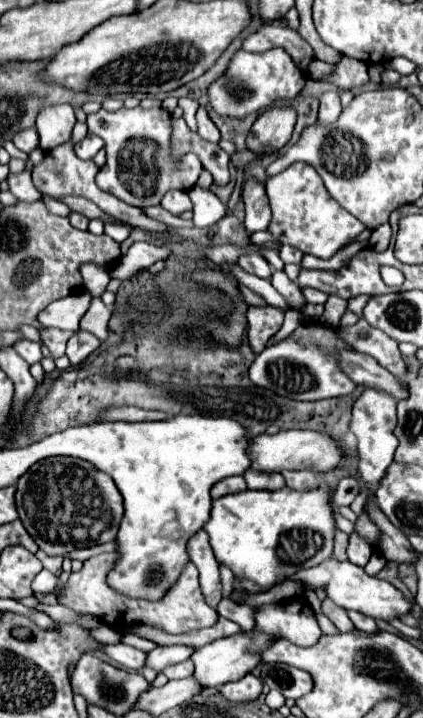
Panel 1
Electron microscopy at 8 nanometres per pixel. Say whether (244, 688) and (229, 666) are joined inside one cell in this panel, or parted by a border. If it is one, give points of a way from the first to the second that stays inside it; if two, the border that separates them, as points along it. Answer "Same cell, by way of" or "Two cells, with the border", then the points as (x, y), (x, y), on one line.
Two cells, with the border (217, 688), (231, 681), (238, 681), (241, 677), (251, 672)

